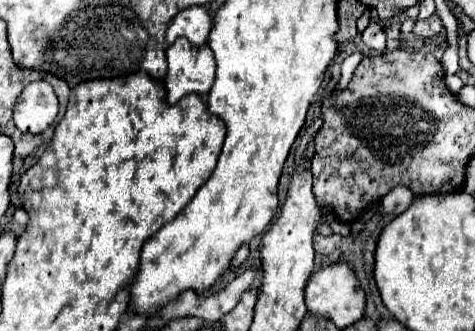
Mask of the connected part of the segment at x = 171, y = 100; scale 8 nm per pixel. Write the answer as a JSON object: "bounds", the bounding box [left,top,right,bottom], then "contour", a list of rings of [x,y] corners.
{"bounds":[167,39,215,105],"contour":[[[179,39],[167,47],[167,103],[175,105],[189,93],[207,95],[215,81],[215,61],[207,45],[195,47],[187,39]]]}

